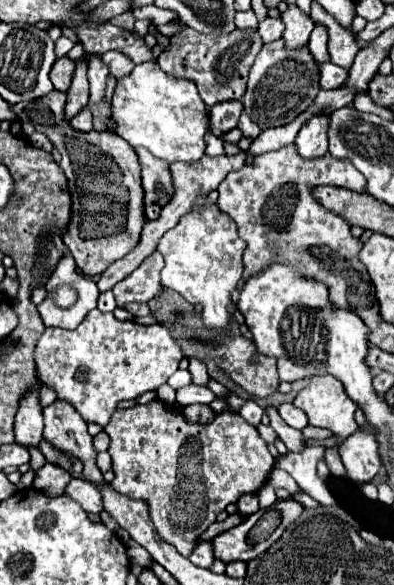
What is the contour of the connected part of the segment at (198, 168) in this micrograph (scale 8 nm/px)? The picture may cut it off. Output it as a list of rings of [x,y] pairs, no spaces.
[[[244,151],[238,153],[236,157],[228,157],[228,155],[210,157],[210,155],[204,155],[198,163],[182,163],[182,161],[172,163],[170,169],[172,169],[172,179],[174,179],[174,199],[162,209],[162,213],[160,213],[160,217],[158,217],[156,221],[150,221],[150,223],[144,225],[140,243],[138,243],[128,255],[124,255],[122,259],[114,261],[114,265],[110,265],[110,267],[100,275],[98,289],[100,289],[100,291],[108,291],[108,289],[114,287],[114,283],[118,283],[118,281],[122,281],[126,275],[130,275],[130,273],[142,263],[142,259],[146,259],[152,251],[156,251],[156,245],[158,245],[160,237],[162,237],[166,231],[170,231],[170,229],[180,221],[182,215],[186,215],[186,213],[190,211],[194,199],[196,199],[198,195],[204,195],[204,193],[210,193],[210,191],[218,189],[218,185],[222,183],[222,179],[228,175],[228,171],[242,167],[242,163],[246,163],[246,153],[244,153]]]

